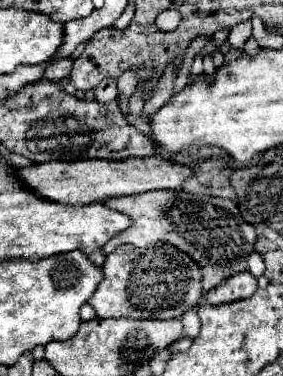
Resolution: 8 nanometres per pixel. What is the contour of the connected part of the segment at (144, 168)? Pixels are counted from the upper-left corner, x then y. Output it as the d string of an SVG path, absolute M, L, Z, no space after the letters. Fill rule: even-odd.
M159 154L147 158L127 158L127 160L81 160L81 162L45 162L31 168L17 170L17 176L35 192L47 200L61 204L91 204L103 202L113 196L139 194L147 190L179 190L187 178L193 176L193 168L177 164L173 160L161 158Z

